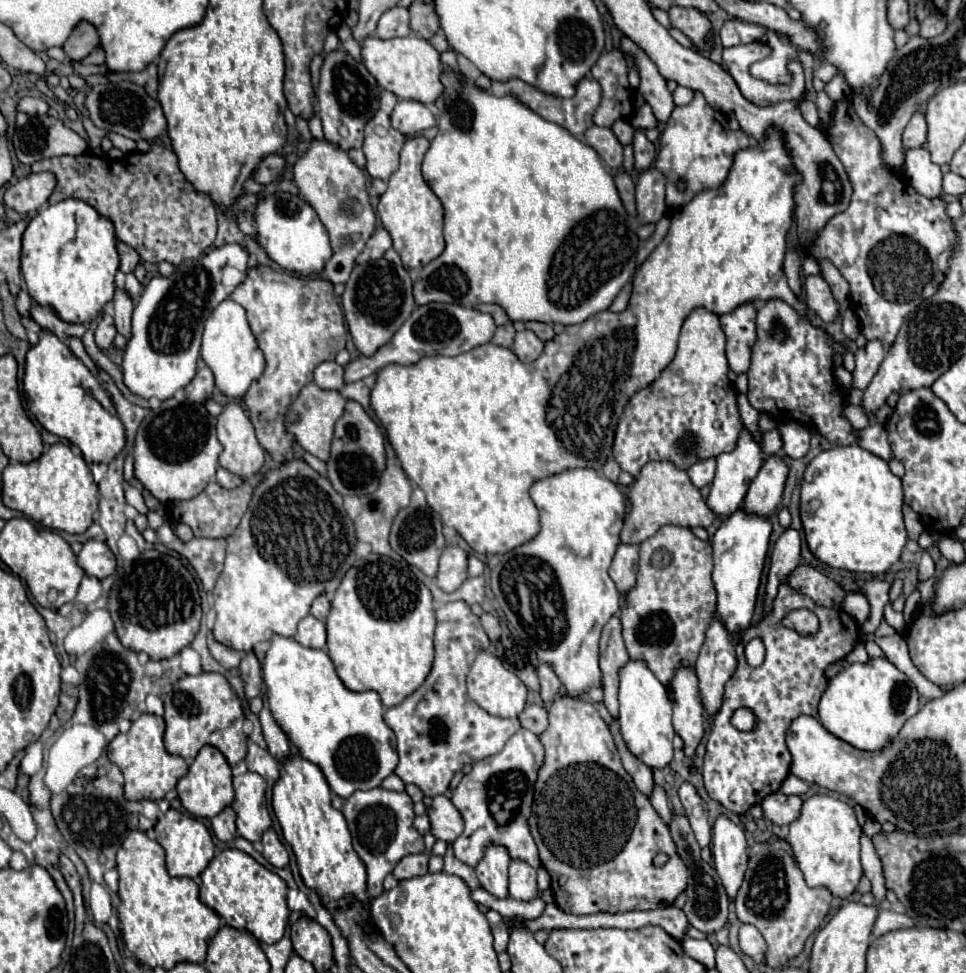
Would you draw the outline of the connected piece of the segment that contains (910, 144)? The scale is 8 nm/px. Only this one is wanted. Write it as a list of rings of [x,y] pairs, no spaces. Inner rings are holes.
[[[914,113],[914,117],[910,119],[902,133],[902,151],[906,153],[908,149],[922,147],[924,143],[926,143],[926,119],[922,113]]]

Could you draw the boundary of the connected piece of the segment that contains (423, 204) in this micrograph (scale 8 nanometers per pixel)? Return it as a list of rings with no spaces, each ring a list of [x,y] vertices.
[[[412,137],[404,143],[400,151],[400,167],[390,175],[388,189],[380,197],[380,203],[378,203],[378,217],[382,225],[388,229],[394,249],[400,255],[406,269],[420,269],[444,251],[442,203],[426,185],[420,173],[420,165],[428,147],[430,143],[424,137]]]

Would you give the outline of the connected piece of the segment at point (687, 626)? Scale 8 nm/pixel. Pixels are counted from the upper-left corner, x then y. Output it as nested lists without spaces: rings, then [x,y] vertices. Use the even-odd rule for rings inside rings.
[[[664,525],[660,527],[652,537],[640,543],[640,569],[638,569],[638,581],[632,591],[626,593],[626,603],[620,609],[622,619],[622,635],[626,649],[630,657],[642,657],[650,671],[668,685],[670,677],[674,675],[674,669],[678,665],[694,665],[694,659],[698,657],[698,649],[702,647],[706,625],[710,625],[710,617],[716,609],[716,589],[712,583],[712,547],[710,543],[694,537],[694,533],[686,527],[678,525]],[[656,549],[666,549],[672,555],[672,563],[666,569],[652,569],[650,557]]]

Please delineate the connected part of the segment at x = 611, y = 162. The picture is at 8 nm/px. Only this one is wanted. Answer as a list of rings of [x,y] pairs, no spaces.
[[[592,125],[592,127],[586,131],[584,137],[586,137],[586,143],[598,151],[600,159],[602,159],[610,169],[622,167],[622,145],[620,145],[620,141],[616,139],[616,135],[614,135],[610,129]]]

